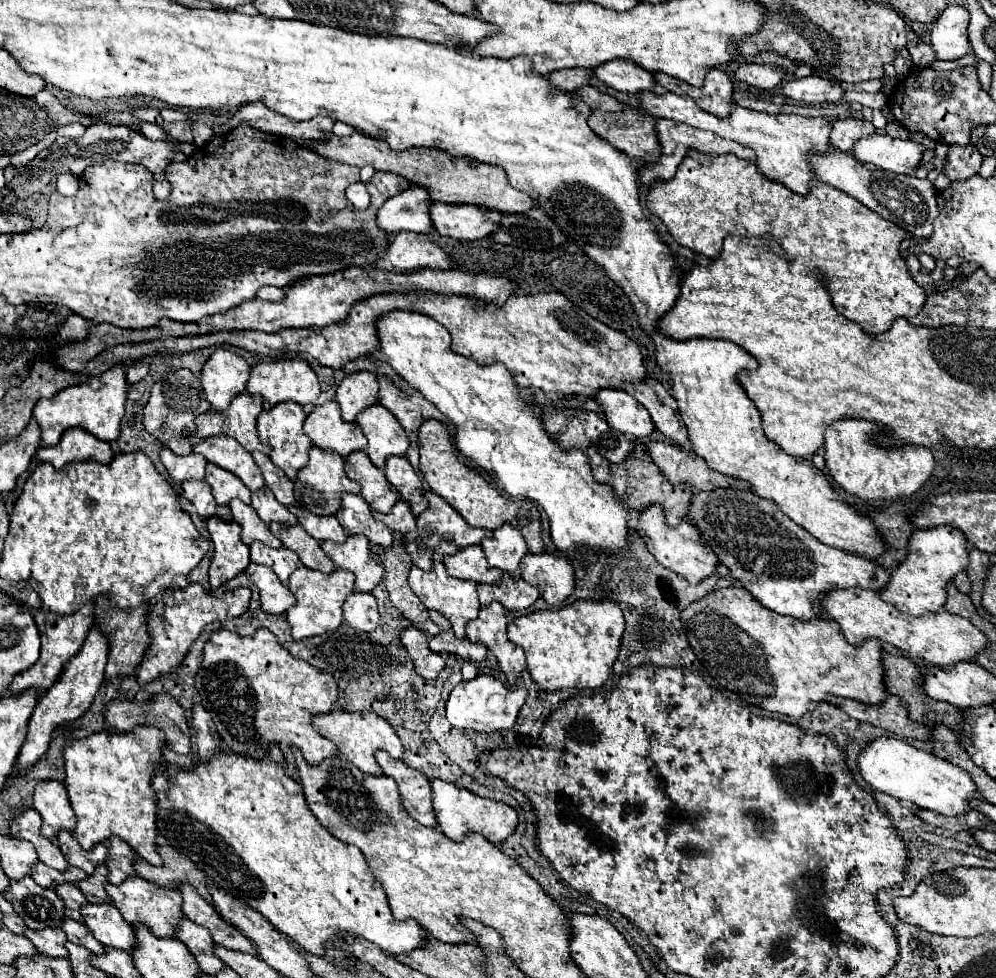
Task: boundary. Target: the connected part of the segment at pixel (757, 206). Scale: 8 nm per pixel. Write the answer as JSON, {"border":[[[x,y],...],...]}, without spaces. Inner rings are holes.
{"border":[[[690,150],[690,154],[680,162],[676,176],[670,182],[658,182],[646,204],[650,212],[654,212],[670,230],[670,234],[682,246],[704,254],[708,258],[718,258],[722,250],[722,242],[726,236],[764,236],[772,234],[780,246],[784,246],[790,258],[804,256],[810,258],[828,278],[828,292],[832,296],[834,308],[852,322],[858,322],[868,334],[882,334],[890,330],[896,318],[912,318],[926,302],[926,292],[912,280],[912,274],[906,268],[906,262],[900,258],[900,242],[908,238],[908,234],[896,224],[884,220],[876,212],[864,208],[864,204],[856,202],[852,196],[828,186],[820,180],[812,180],[810,194],[798,196],[796,192],[780,186],[780,182],[768,182],[764,174],[756,170],[754,162],[740,160],[732,154],[712,156]]]}

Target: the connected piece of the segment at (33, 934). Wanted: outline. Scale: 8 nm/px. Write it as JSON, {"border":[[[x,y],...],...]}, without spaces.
{"border":[[[26,928],[24,936],[36,946],[38,952],[44,952],[50,958],[66,958],[68,952],[64,948],[66,936],[60,928],[48,928],[48,930],[30,930]]]}

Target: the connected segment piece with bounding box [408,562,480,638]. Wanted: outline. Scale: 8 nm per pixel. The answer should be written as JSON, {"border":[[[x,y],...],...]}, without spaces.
{"border":[[[436,562],[432,570],[424,572],[416,566],[410,568],[410,574],[408,574],[408,584],[410,588],[414,590],[414,594],[422,600],[422,604],[428,608],[428,610],[438,610],[442,612],[450,622],[452,622],[452,630],[456,634],[456,638],[464,638],[466,632],[466,624],[470,620],[474,620],[478,616],[478,610],[480,610],[480,602],[478,602],[478,594],[476,594],[476,582],[472,580],[456,580],[456,578],[450,578],[446,574],[446,568],[442,562]]]}

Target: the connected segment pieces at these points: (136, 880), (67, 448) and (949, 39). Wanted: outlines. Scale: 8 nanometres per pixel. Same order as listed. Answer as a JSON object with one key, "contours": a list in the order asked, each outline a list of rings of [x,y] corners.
{"contours":[[[[130,876],[124,880],[124,884],[104,884],[106,894],[110,896],[112,904],[120,910],[122,918],[130,924],[146,924],[156,936],[174,936],[174,928],[178,926],[182,914],[182,894],[174,888],[160,888],[154,882],[148,882],[140,876]]],[[[68,428],[56,446],[38,448],[36,458],[40,462],[50,462],[56,470],[62,470],[68,462],[74,460],[78,462],[94,460],[100,464],[108,464],[114,458],[114,452],[108,442],[98,440],[84,428]]],[[[948,6],[938,16],[930,36],[938,60],[958,60],[970,54],[970,42],[966,34],[968,22],[970,14],[964,6]]]]}

